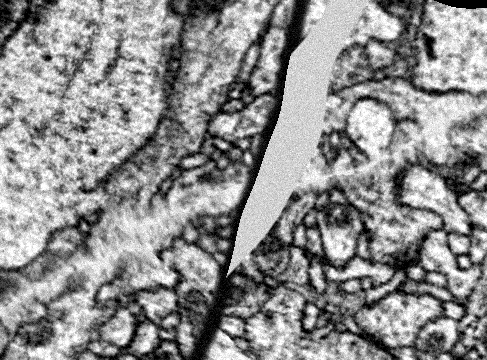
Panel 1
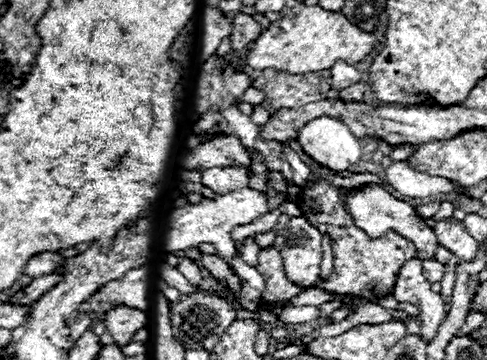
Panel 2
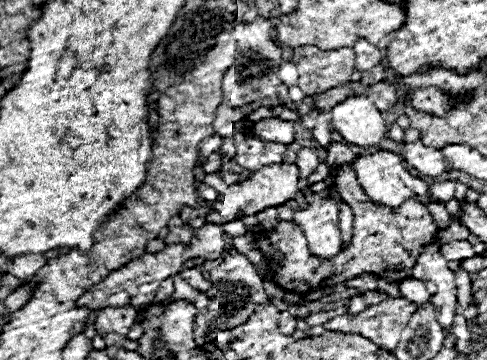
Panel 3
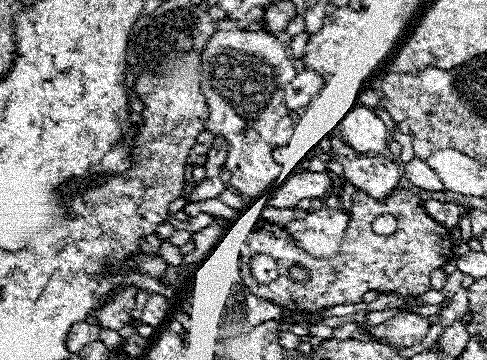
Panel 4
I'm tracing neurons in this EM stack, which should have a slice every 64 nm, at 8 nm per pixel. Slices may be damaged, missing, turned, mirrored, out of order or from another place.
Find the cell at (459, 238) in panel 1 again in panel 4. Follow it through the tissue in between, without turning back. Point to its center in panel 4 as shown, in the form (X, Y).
(477, 264)

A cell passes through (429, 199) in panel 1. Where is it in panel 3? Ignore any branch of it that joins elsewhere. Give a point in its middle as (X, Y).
(382, 174)

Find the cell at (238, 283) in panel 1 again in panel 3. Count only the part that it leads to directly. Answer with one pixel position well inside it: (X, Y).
(229, 293)

